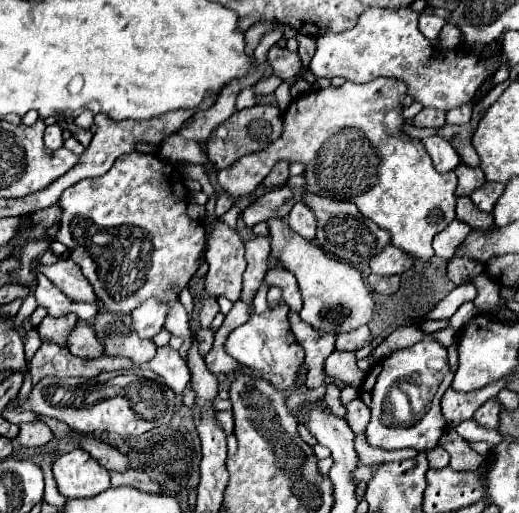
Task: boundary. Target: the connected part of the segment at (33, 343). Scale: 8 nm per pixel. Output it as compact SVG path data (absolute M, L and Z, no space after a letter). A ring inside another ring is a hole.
M25 321L23 327L25 327L25 331L27 331L27 337L25 337L25 359L29 361L29 359L33 357L33 353L39 351L39 347L41 347L41 339L39 339L35 327L33 327L29 321Z

